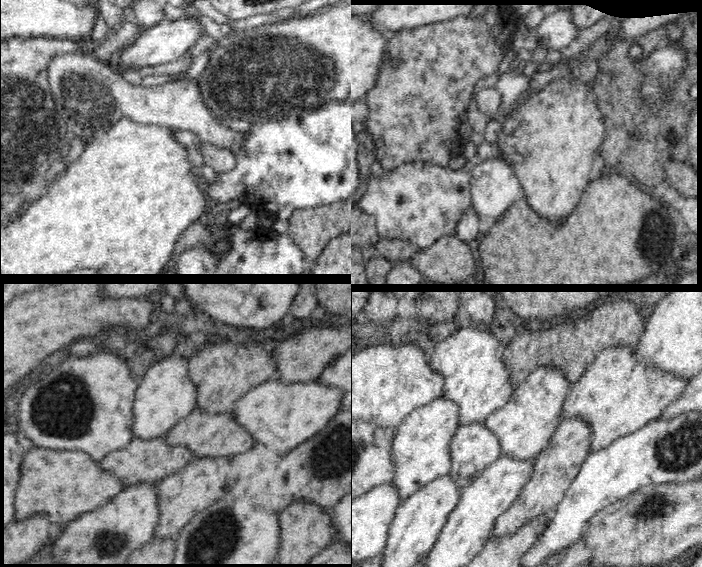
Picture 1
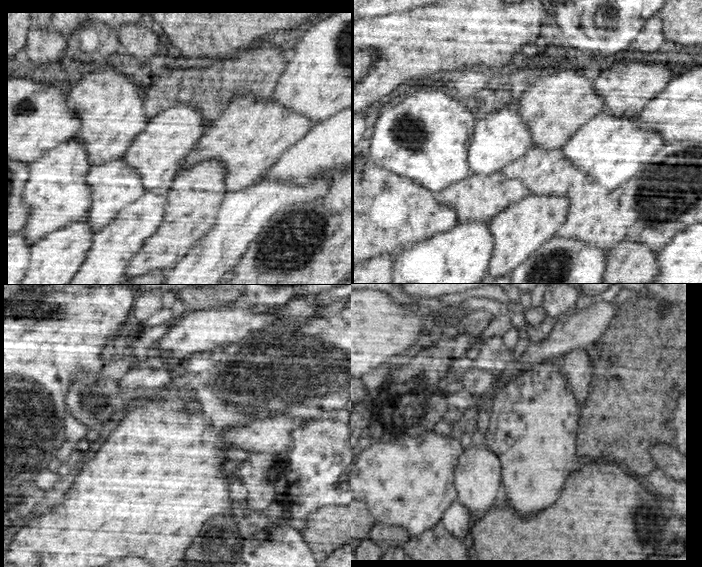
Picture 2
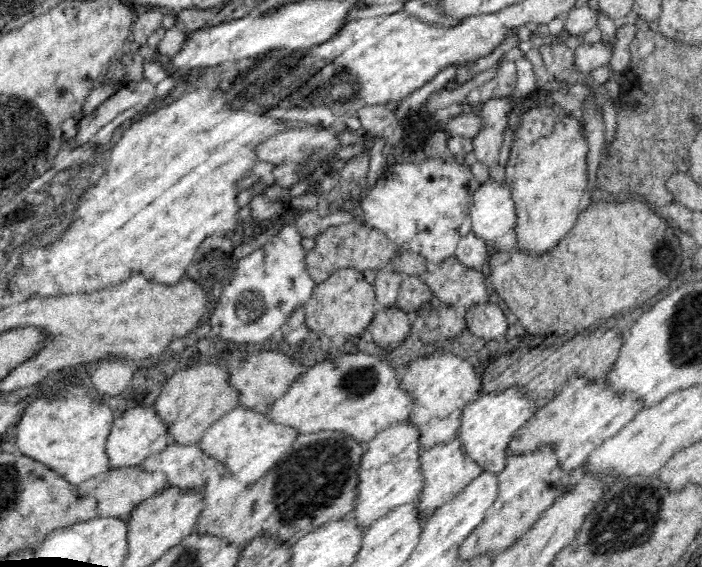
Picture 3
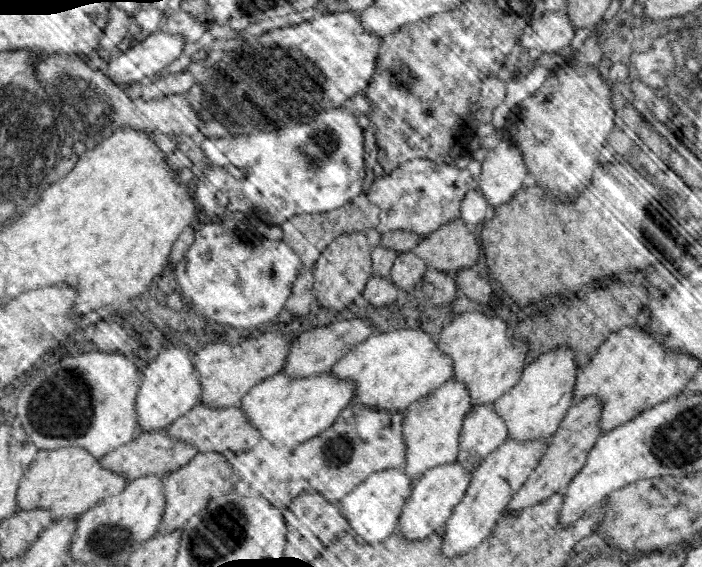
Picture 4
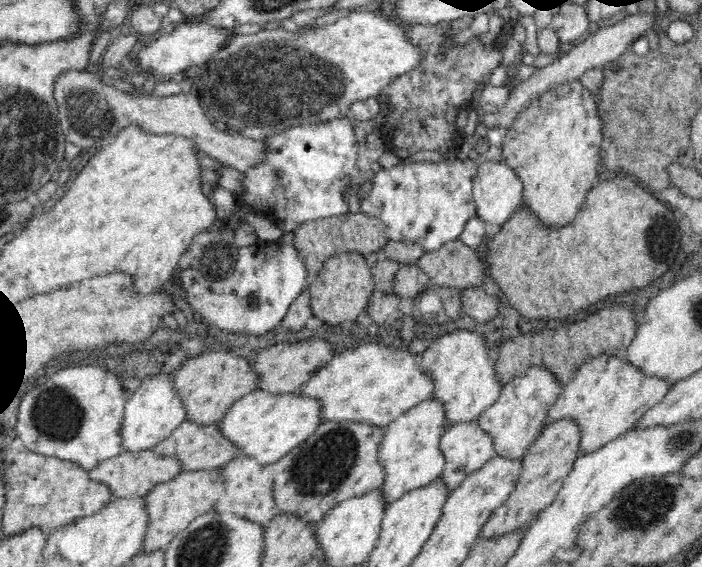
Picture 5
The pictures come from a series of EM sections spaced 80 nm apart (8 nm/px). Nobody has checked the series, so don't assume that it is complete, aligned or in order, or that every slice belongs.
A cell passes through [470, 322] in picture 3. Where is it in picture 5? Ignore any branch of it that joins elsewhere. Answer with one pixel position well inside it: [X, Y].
[482, 307]

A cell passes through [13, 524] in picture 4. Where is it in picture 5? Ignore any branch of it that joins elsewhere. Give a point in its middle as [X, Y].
[17, 556]

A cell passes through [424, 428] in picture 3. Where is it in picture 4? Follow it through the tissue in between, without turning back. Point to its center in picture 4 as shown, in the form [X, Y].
[487, 358]

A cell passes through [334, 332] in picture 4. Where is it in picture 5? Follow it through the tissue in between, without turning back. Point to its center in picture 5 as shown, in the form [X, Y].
[286, 368]

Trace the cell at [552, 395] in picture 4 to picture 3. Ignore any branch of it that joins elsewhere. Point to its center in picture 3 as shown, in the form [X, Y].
[488, 428]

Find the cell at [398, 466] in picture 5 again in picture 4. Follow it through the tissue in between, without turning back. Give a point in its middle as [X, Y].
[433, 428]

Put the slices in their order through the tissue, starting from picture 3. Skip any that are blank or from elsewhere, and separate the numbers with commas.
3, 2, 5, 1, 4

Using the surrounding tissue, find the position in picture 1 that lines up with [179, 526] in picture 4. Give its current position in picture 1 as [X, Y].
[183, 523]

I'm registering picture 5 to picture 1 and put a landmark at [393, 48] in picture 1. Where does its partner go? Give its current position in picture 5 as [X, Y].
[398, 44]

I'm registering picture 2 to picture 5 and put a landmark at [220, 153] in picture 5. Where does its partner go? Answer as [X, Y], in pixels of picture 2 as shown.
[224, 438]

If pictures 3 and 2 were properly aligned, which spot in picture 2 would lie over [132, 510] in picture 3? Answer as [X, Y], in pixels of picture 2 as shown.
[486, 225]

